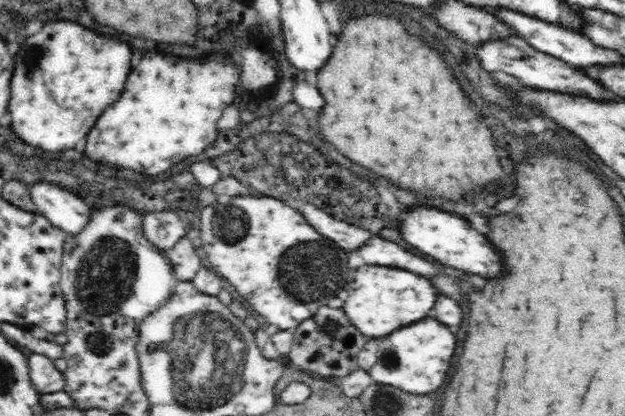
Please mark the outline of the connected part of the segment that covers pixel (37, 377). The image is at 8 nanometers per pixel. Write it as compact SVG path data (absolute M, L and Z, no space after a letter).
M32 352L28 358L30 380L41 394L59 392L64 389L66 378L54 366L53 359Z

